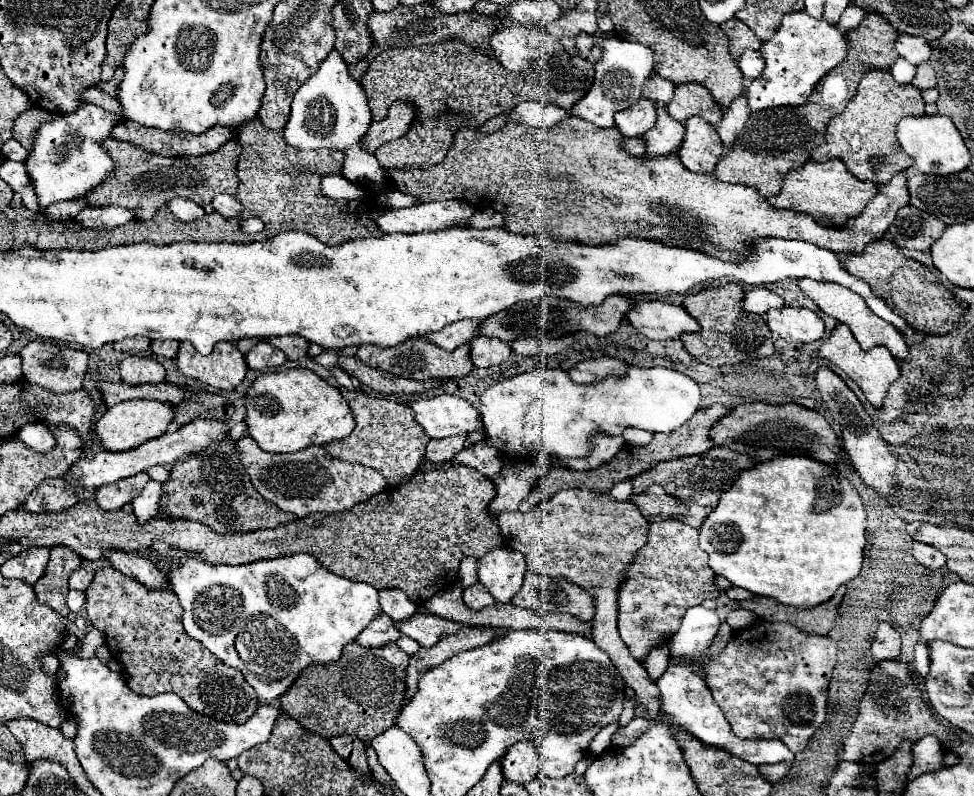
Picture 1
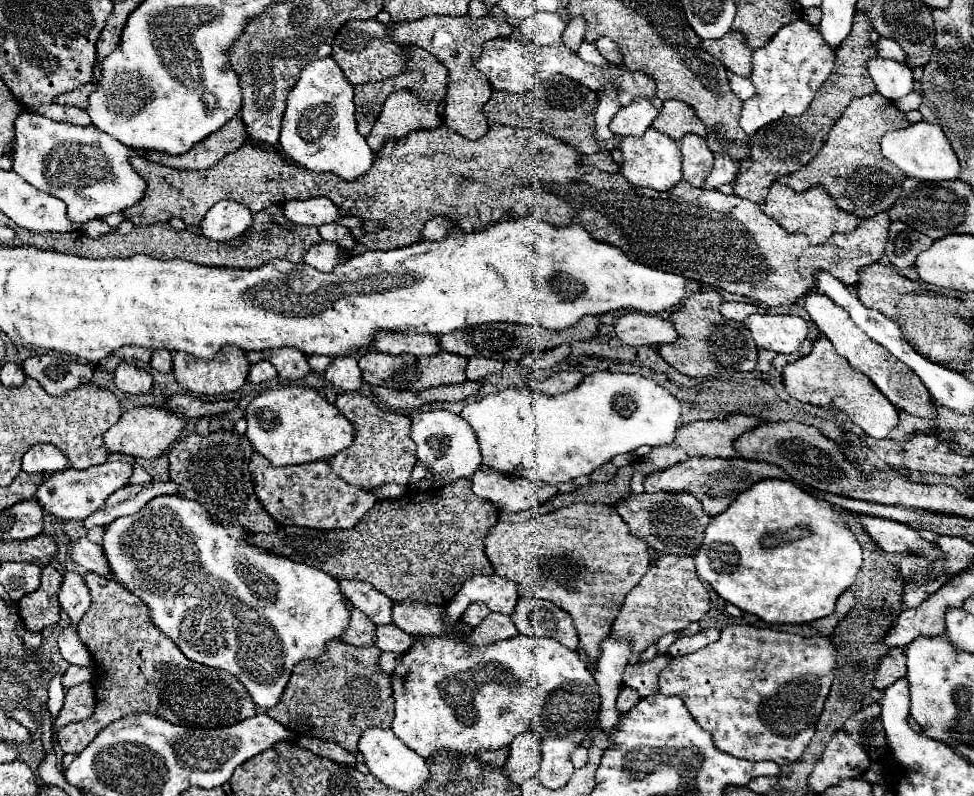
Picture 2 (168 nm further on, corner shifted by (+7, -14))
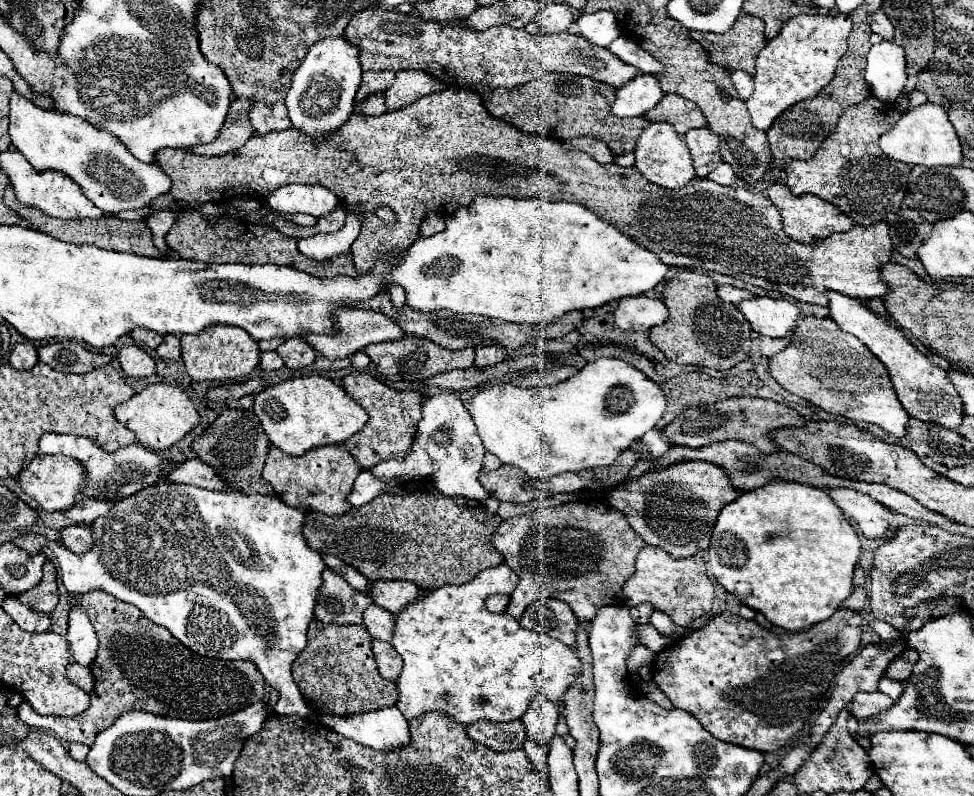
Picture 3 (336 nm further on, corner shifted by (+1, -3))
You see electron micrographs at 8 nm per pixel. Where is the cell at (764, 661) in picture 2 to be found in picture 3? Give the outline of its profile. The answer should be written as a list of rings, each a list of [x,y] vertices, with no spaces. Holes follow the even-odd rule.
[[[839,608],[831,618],[805,632],[771,632],[755,620],[745,620],[731,612],[721,612],[701,630],[687,634],[653,660],[653,680],[675,708],[691,712],[717,740],[733,742],[761,752],[777,752],[789,746],[807,720],[821,710],[831,680],[839,672],[845,656],[853,654],[861,642],[863,618],[857,612]]]

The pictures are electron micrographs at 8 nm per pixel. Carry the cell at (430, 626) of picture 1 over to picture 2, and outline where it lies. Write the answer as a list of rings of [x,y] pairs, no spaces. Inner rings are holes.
[[[377,625],[375,629],[375,647],[381,651],[397,651],[405,653],[415,643],[413,635],[407,635],[395,625]]]

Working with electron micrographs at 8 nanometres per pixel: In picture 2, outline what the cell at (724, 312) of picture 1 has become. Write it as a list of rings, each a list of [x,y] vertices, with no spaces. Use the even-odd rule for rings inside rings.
[[[717,291],[691,293],[683,299],[681,307],[671,313],[671,323],[677,339],[659,345],[657,353],[679,373],[689,377],[719,377],[725,373],[751,373],[757,365],[757,347],[745,323],[729,321],[719,313],[721,295]]]

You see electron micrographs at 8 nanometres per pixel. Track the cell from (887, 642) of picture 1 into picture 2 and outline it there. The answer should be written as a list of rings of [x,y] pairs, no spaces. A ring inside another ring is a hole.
[[[895,649],[895,655],[885,655],[875,671],[875,679],[873,685],[877,689],[887,689],[889,685],[893,685],[897,679],[905,677],[907,673],[907,665],[905,665],[905,655],[901,649]]]

